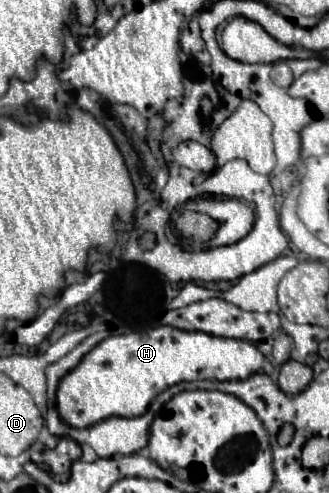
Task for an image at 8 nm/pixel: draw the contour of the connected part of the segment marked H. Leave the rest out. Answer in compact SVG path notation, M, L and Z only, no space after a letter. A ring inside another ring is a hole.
M172 326L118 334L102 340L60 380L58 414L74 428L86 428L110 416L142 416L160 392L178 382L242 380L260 370L270 374L272 364L250 342L204 332L186 332Z

